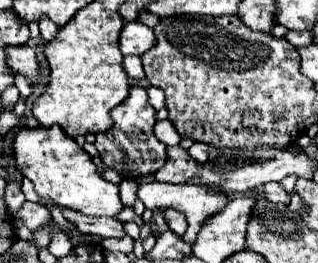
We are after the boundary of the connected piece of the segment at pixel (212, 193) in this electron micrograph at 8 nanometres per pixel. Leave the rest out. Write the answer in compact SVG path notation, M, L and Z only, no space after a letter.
M155 181L155 183L149 183L149 185L141 185L139 191L137 191L137 197L139 197L139 199L145 203L145 207L151 209L151 211L157 209L157 207L163 207L163 209L173 207L173 209L185 213L188 228L182 237L187 243L193 243L195 237L197 237L197 233L199 233L201 227L205 225L205 221L207 221L209 217L213 217L215 213L223 211L225 205L229 203L229 195L217 193L215 189L207 189L207 187L203 187L203 185L191 185L191 183L171 185L171 183L159 183L159 181Z

